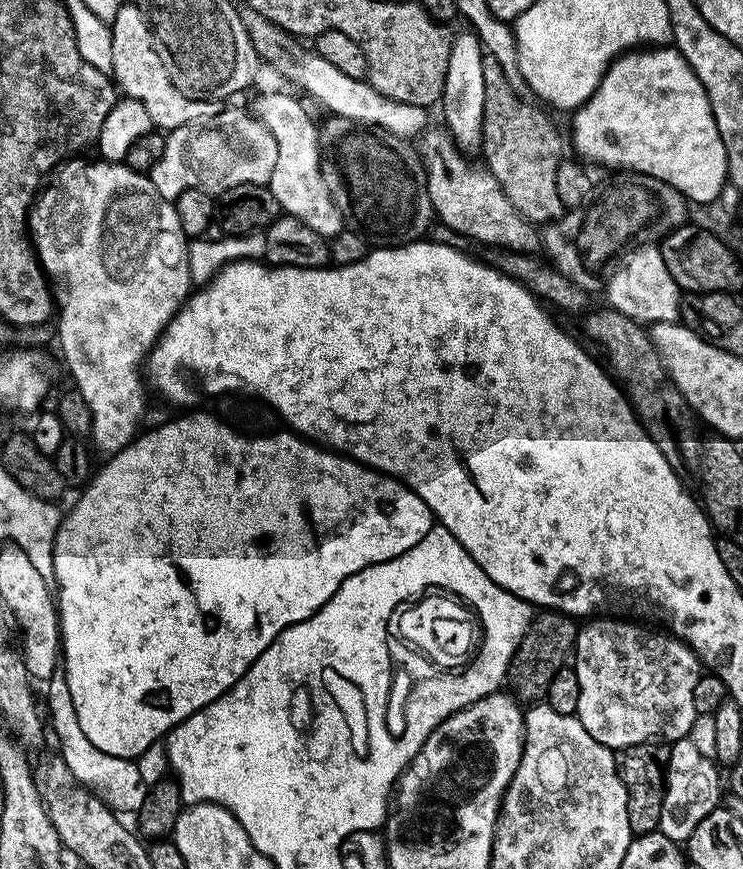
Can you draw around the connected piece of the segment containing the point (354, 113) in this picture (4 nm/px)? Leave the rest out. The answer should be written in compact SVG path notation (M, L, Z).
M250 10L245 11L243 17L248 36L252 39L252 45L256 48L257 54L265 61L276 60L277 66L298 87L305 88L325 108L325 113L341 116L359 124L373 124L401 138L416 138L425 131L429 123L427 122L429 113L425 109L394 102L394 98L386 98L378 94L378 90L374 90L374 86L370 86L367 79L349 78L346 74L342 74L342 70L338 70L338 66L330 66L326 58L317 56L311 51L304 52L296 58L287 56L283 48L284 40L286 41L285 33L275 28L270 22L266 22L266 18Z

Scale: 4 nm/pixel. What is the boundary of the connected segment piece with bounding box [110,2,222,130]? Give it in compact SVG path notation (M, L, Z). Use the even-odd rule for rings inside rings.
M125 2L118 14L110 21L112 30L112 49L114 62L111 75L118 85L119 91L127 99L142 102L146 112L150 114L153 125L160 130L181 128L187 124L195 124L209 116L217 116L222 110L218 100L192 100L178 86L174 86L172 75L168 73L168 64L158 47L158 41L152 31L149 17L132 2Z

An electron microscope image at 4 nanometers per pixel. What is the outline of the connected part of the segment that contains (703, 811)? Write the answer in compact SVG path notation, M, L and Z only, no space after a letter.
M691 738L675 741L671 745L666 769L662 818L658 829L663 836L677 842L686 842L690 834L694 834L694 826L698 826L698 822L702 822L706 814L721 807L722 772L720 776L719 770L721 771L717 761L700 753Z

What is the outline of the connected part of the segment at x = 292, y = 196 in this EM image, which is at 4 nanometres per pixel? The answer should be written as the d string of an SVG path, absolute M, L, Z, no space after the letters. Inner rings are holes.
M268 92L250 105L256 119L262 121L278 146L278 162L274 162L274 174L270 187L274 198L278 198L281 209L289 216L296 216L310 230L318 230L325 238L337 236L345 231L344 215L334 206L326 182L320 173L320 134L317 121L308 117L308 112L292 96L284 92Z

